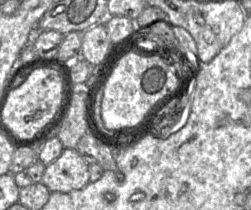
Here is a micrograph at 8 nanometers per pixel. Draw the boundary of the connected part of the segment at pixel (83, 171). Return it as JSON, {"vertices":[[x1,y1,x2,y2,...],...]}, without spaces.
{"vertices":[[64,148,61,155,46,165,41,182,51,192,70,192,90,182,89,164,75,148]]}

